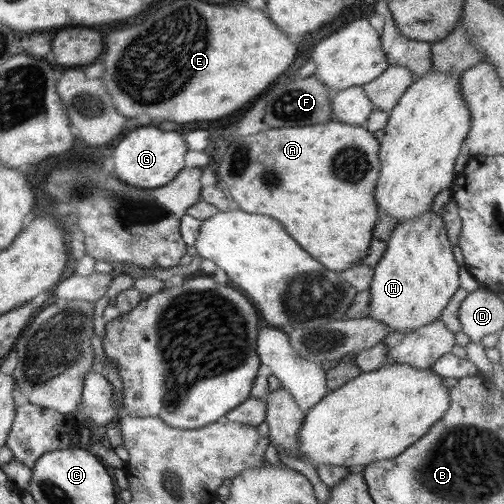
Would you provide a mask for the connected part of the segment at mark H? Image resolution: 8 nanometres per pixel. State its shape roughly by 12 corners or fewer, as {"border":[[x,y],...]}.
{"border":[[441,216],[398,223],[366,316],[434,322],[459,289]]}

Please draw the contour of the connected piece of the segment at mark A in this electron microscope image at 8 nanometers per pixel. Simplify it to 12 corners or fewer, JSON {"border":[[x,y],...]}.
{"border":[[332,120],[236,138],[217,179],[328,270],[360,265],[379,143]]}

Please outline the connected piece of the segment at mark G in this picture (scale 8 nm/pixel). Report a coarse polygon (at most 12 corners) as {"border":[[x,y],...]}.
{"border":[[158,128],[126,131],[114,176],[138,188],[169,184],[186,142]]}

